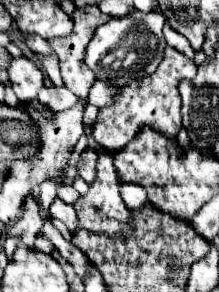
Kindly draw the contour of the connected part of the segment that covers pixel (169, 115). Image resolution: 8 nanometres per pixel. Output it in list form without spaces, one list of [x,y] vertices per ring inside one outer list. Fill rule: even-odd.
[[[167,46],[165,58],[161,60],[161,66],[157,68],[155,74],[133,80],[127,86],[119,88],[119,94],[115,96],[115,104],[99,110],[97,122],[91,128],[95,142],[105,148],[119,150],[121,146],[125,146],[125,142],[131,142],[135,138],[141,126],[149,126],[165,134],[167,138],[175,138],[181,128],[181,96],[179,96],[177,86],[183,78],[193,78],[195,72],[197,72],[197,66],[191,58]]]

